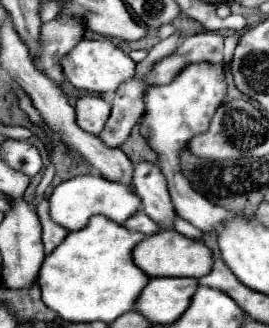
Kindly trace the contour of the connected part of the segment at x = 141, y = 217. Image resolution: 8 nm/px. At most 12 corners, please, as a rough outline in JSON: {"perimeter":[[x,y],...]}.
{"perimeter":[[138,210],[124,222],[128,230],[156,234],[158,226]]}

